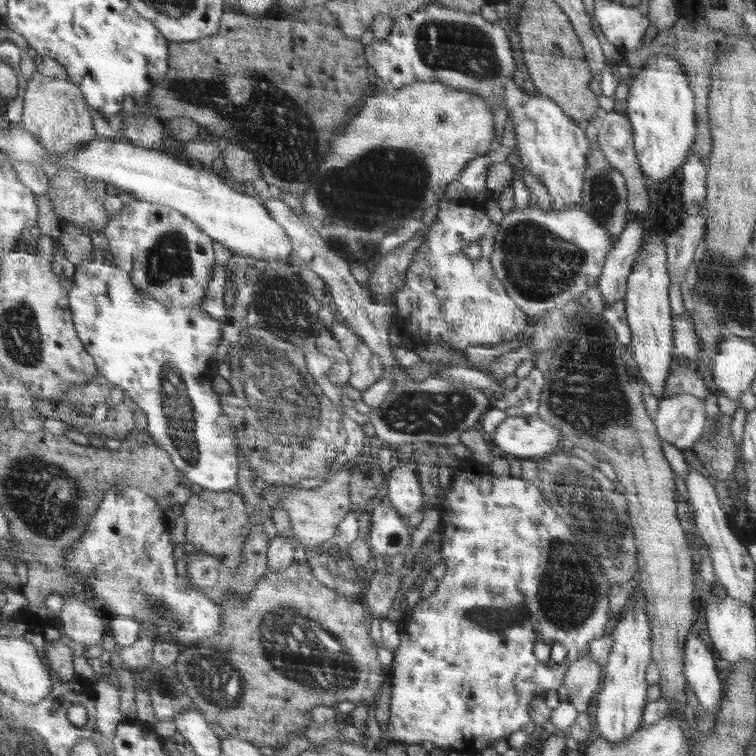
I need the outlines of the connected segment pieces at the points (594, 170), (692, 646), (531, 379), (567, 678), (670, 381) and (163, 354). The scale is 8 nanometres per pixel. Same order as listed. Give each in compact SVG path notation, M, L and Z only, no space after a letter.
M598 142L592 143L591 150L592 158L588 160L587 175L584 176L584 200L580 207L584 209L584 212L588 212L596 218L600 225L604 225L604 229L608 229L608 235L612 237L612 241L616 242L624 231L629 215L625 180L622 174L606 161Z
M700 638L688 639L684 643L684 676L700 706L716 715L720 709L722 684L716 672L714 656Z
M534 366L528 376L519 380L514 390L493 402L495 410L504 411L508 417L528 416L539 409L539 398L544 387L545 375Z
M590 656L572 662L572 666L566 670L564 676L564 688L568 690L569 702L576 710L586 712L590 699L603 681L604 673L605 669L602 669Z
M679 360L671 362L673 369L667 376L667 391L665 396L671 397L677 394L691 394L705 399L711 394L707 390L702 376L694 368L683 366Z
M95 247L95 253L93 259L90 262L77 265L76 272L73 276L71 290L71 306L72 312L75 316L76 328L79 329L80 338L87 346L88 352L96 359L99 366L99 372L104 375L110 382L121 386L132 398L139 408L142 408L147 415L148 431L154 437L154 441L160 445L164 450L167 450L172 455L172 462L174 466L186 477L191 480L192 483L198 484L198 486L204 486L204 489L214 492L220 491L232 491L235 490L236 478L238 478L238 445L236 445L236 436L238 436L237 429L233 428L233 424L228 420L228 417L224 414L223 408L220 408L220 402L218 402L218 394L212 392L212 379L216 373L210 368L210 358L214 356L216 352L216 346L218 346L218 340L220 340L220 323L218 320L212 318L206 311L200 308L182 308L182 306L168 306L164 302L158 302L154 300L152 296L144 294L139 286L135 283L131 272L128 269L122 268L114 260L110 260L108 256L113 256L111 249L102 250L99 247Z

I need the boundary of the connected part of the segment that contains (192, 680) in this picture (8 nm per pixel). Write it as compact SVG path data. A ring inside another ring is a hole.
M295 560L293 563L280 572L271 572L267 570L262 578L256 583L254 590L247 596L239 596L239 598L227 597L223 602L216 602L223 610L221 616L221 630L210 637L200 641L196 647L189 647L184 651L175 653L174 670L178 674L178 680L186 687L187 693L192 698L192 704L211 725L221 726L228 736L236 737L256 745L258 748L262 746L270 746L277 752L284 752L287 744L287 738L292 733L304 733L305 728L310 722L310 710L314 706L335 706L344 701L354 703L356 706L359 703L366 703L367 706L372 702L376 690L382 686L384 682L384 668L380 666L378 658L376 658L376 646L372 642L372 638L368 636L368 628L366 624L366 610L360 606L358 602L350 602L350 598L346 595L338 596L334 590L330 590L327 585L322 584L315 575L311 572L311 566L308 563L298 563Z

